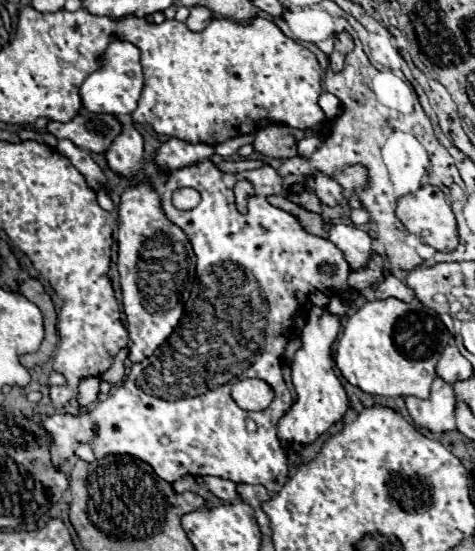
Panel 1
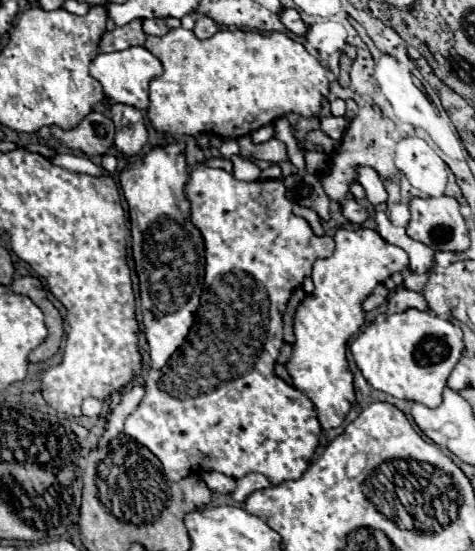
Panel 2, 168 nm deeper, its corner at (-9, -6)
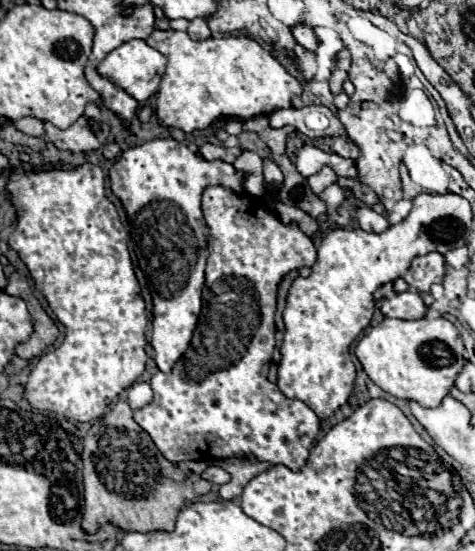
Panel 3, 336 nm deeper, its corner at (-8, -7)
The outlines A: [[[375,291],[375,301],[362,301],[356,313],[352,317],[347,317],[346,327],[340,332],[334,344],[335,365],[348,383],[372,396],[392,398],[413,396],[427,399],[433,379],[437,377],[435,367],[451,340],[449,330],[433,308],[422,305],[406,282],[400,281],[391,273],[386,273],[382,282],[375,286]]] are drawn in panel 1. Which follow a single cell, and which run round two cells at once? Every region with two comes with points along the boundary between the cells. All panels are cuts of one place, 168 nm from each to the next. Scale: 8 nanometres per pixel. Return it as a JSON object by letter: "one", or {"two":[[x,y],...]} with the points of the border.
{"A":{"two":[[414,298],[409,302],[399,300],[394,296],[376,299]]}}

